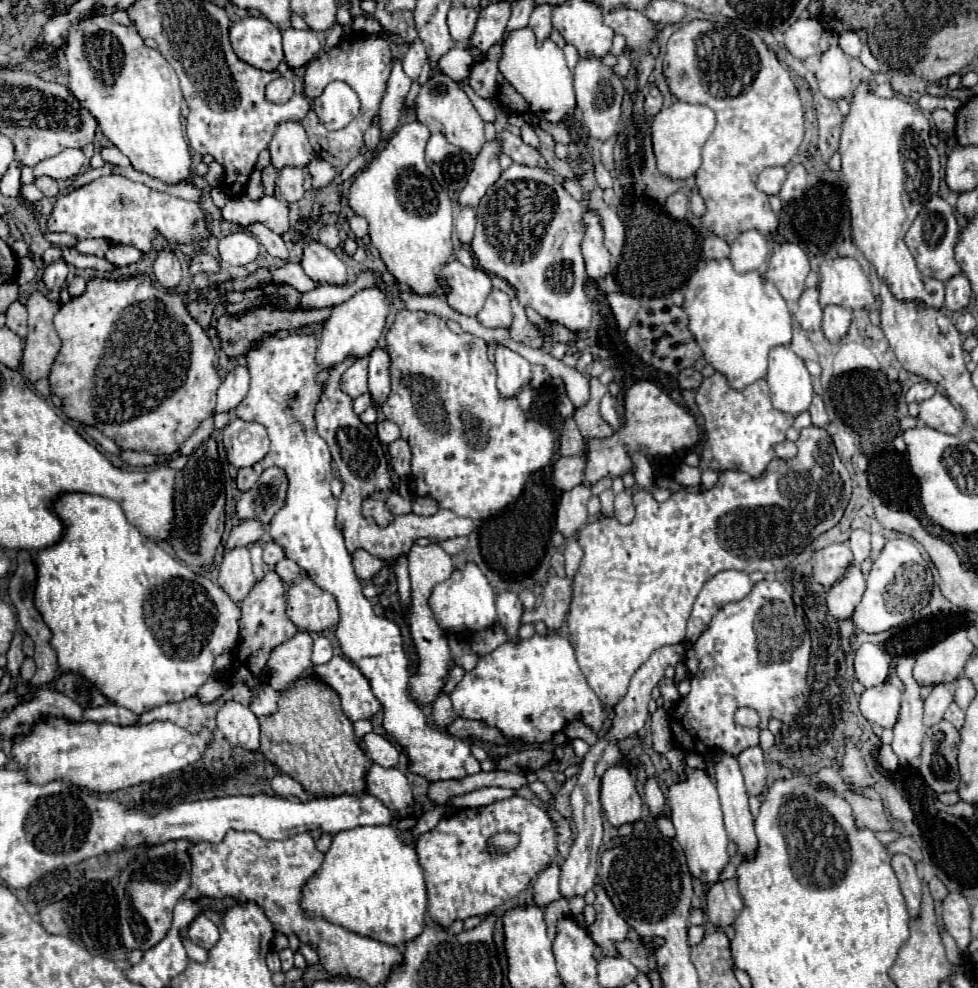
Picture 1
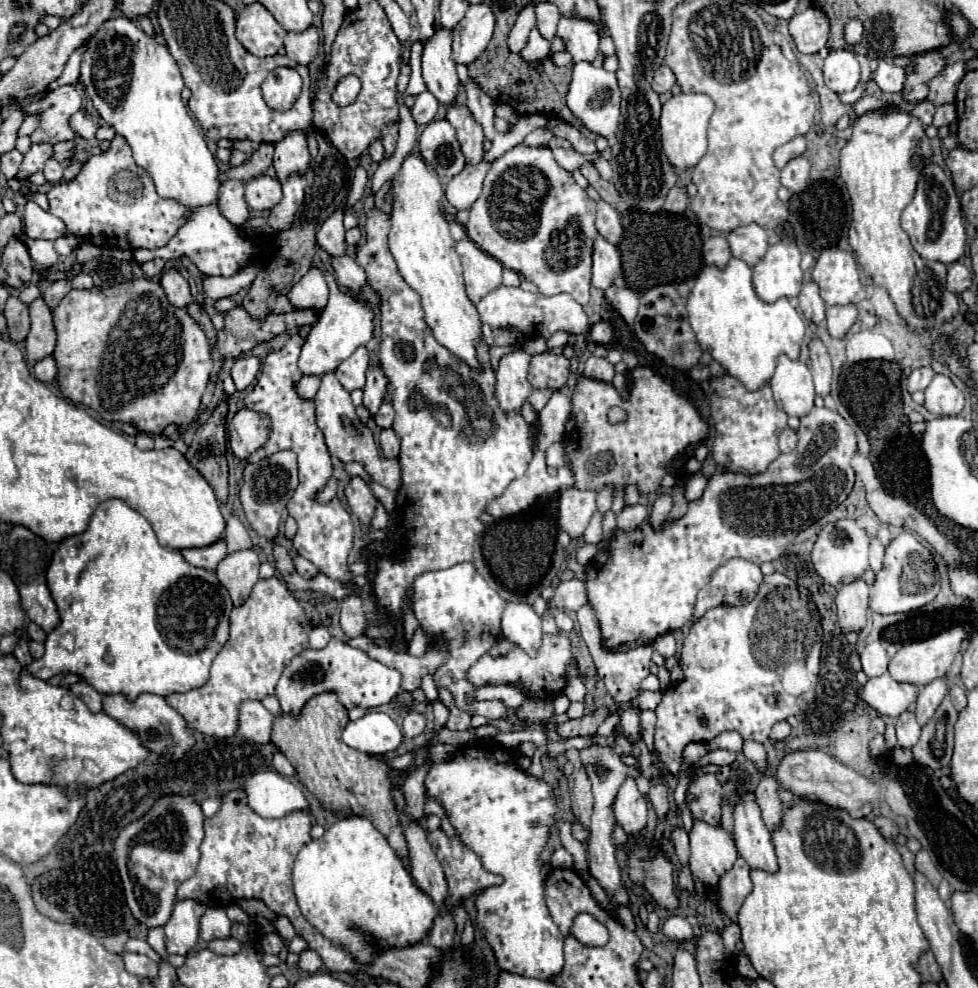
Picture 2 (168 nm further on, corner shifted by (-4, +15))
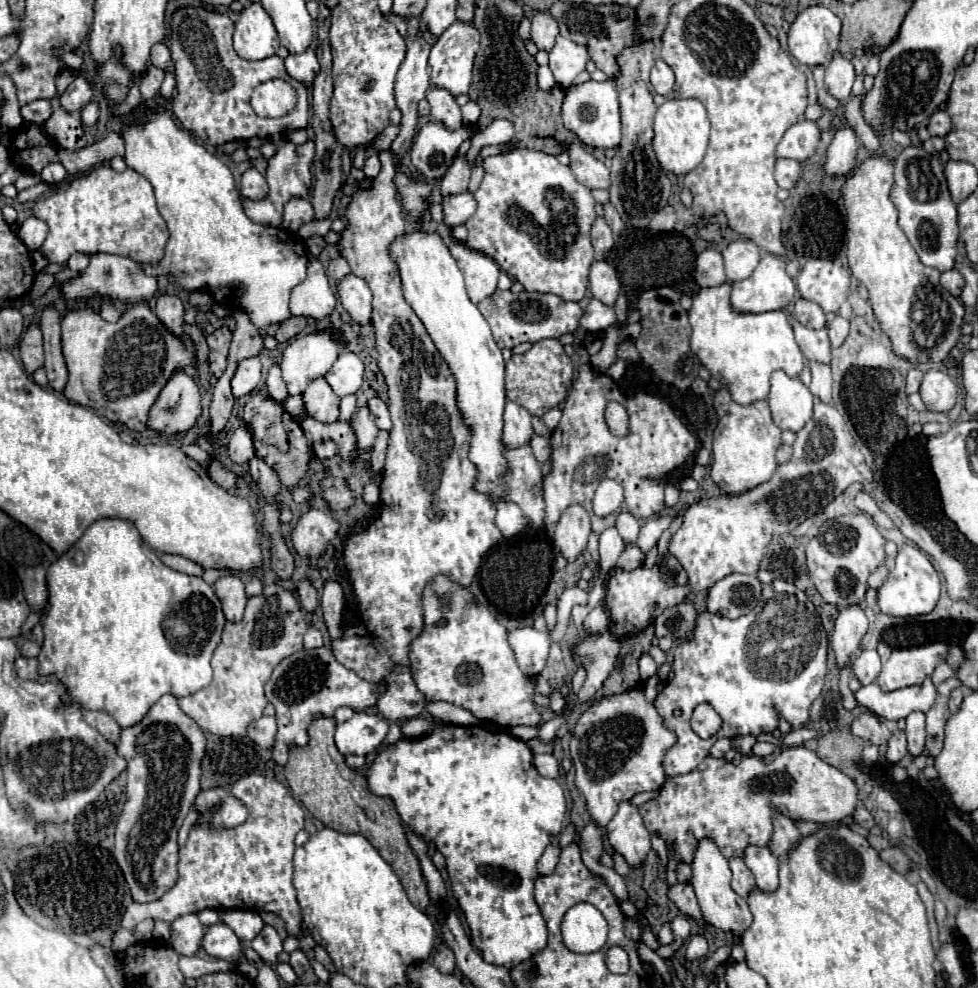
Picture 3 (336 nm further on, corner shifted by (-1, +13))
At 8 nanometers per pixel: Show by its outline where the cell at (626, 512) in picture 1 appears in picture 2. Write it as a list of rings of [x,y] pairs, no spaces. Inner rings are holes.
[[[643,504],[625,506],[617,514],[617,528],[621,528],[621,530],[633,530],[633,528],[637,528],[643,522],[645,516],[647,516],[647,508]]]

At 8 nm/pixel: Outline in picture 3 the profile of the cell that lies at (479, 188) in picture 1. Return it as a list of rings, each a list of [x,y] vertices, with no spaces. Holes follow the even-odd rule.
[[[466,190],[462,194],[456,194],[456,196],[446,196],[442,200],[442,206],[444,206],[444,224],[448,228],[454,228],[454,226],[460,226],[460,224],[466,224],[466,220],[474,214],[476,210],[476,202],[474,202],[474,196]]]

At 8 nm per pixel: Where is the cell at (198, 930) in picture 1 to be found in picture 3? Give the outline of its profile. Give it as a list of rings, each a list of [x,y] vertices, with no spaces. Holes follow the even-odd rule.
[[[222,922],[210,926],[202,938],[202,948],[220,960],[226,960],[230,966],[236,966],[242,958],[242,940]]]

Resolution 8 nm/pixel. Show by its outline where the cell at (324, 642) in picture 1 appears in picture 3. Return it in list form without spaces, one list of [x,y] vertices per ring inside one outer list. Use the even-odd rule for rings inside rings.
[[[310,626],[304,636],[304,648],[318,648],[318,646],[322,646],[322,634],[314,626]]]

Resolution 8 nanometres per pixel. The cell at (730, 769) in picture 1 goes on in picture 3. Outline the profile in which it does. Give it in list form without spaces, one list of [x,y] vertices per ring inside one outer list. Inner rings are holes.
[[[748,846],[744,862],[752,870],[758,890],[774,892],[778,888],[778,858],[768,848]]]

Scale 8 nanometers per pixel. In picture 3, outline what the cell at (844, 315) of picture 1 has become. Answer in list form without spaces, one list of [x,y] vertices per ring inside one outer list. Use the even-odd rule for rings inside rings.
[[[830,316],[828,320],[828,336],[830,336],[830,342],[832,342],[832,348],[838,348],[844,344],[846,336],[848,336],[848,326],[850,322],[842,316]]]

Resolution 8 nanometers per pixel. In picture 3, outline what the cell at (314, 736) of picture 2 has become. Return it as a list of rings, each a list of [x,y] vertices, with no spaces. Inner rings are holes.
[[[316,718],[310,726],[308,746],[290,750],[290,760],[284,770],[292,794],[300,798],[308,812],[314,818],[322,820],[324,826],[332,830],[342,830],[344,834],[362,834],[364,838],[370,838],[370,842],[374,842],[374,848],[382,854],[382,858],[386,858],[386,862],[390,862],[392,870],[398,874],[410,902],[418,906],[418,910],[426,912],[426,908],[430,906],[426,880],[422,878],[418,858],[410,850],[406,830],[402,828],[394,802],[390,798],[370,794],[366,778],[346,766],[344,756],[334,744],[332,728],[336,728],[334,718]]]

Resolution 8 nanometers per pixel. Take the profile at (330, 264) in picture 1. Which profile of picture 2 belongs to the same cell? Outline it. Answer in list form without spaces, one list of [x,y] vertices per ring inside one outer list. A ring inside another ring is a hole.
[[[331,256],[331,266],[339,284],[349,288],[351,292],[359,292],[359,288],[365,284],[363,268],[351,256]]]

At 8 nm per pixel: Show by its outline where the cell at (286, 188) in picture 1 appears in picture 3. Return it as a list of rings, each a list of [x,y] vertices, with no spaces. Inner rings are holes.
[[[292,198],[284,208],[284,220],[282,228],[290,232],[298,232],[302,224],[308,224],[314,220],[314,208],[304,198]]]

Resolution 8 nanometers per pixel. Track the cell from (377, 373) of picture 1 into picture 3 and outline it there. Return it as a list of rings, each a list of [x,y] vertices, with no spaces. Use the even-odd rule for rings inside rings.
[[[364,406],[352,416],[352,426],[356,432],[356,448],[358,452],[366,452],[374,446],[374,438],[378,434],[378,428],[374,424],[374,416],[370,410]]]

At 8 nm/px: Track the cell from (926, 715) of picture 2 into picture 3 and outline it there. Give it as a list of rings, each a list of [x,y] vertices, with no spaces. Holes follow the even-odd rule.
[[[914,712],[906,718],[906,738],[908,738],[908,752],[916,758],[924,750],[926,742],[926,728],[924,728],[924,714]]]

